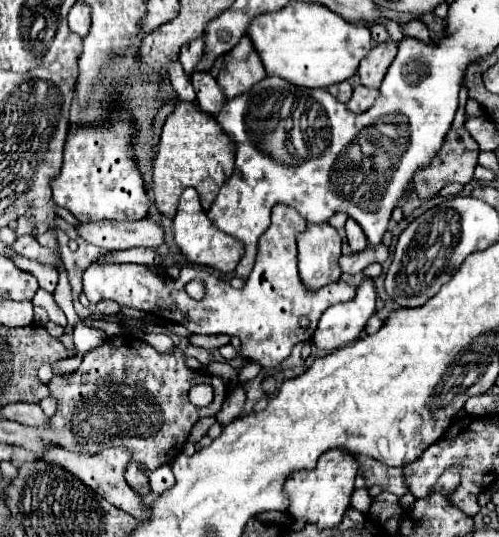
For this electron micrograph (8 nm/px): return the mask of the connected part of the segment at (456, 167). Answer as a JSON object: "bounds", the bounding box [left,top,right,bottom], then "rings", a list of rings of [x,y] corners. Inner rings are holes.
{"bounds":[414,128,478,200],"rings":[[[452,128],[446,134],[436,160],[428,168],[422,168],[414,174],[414,188],[418,198],[432,200],[450,182],[468,184],[478,164],[478,154],[478,144],[468,134],[468,130]]]}

